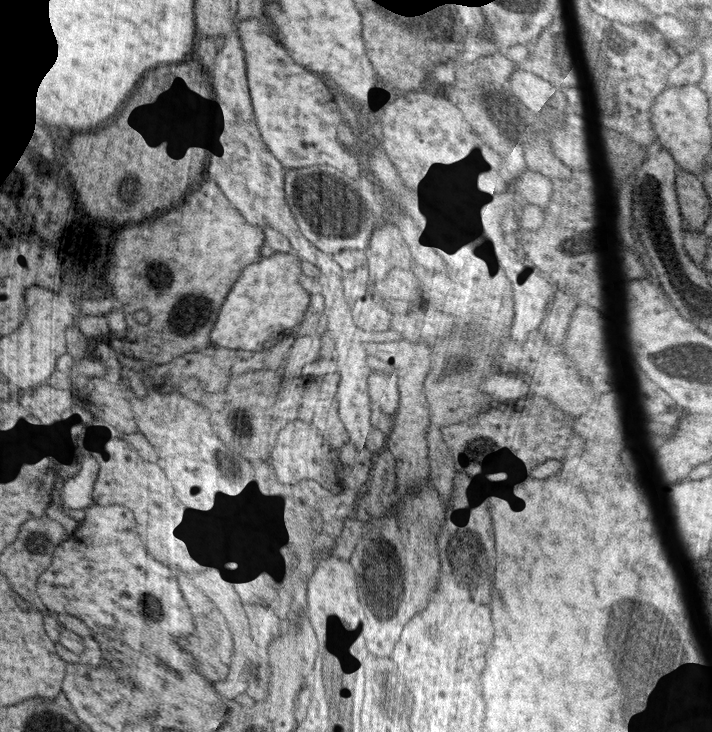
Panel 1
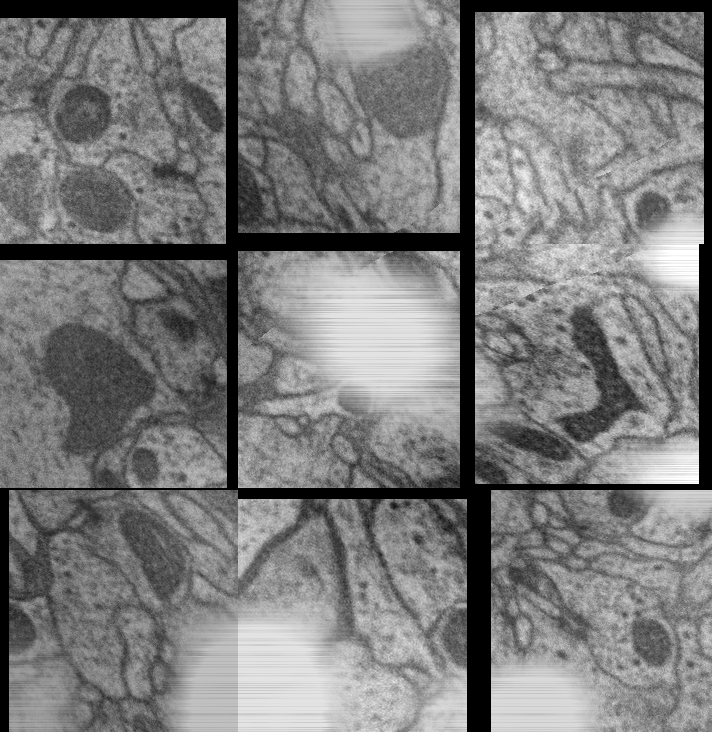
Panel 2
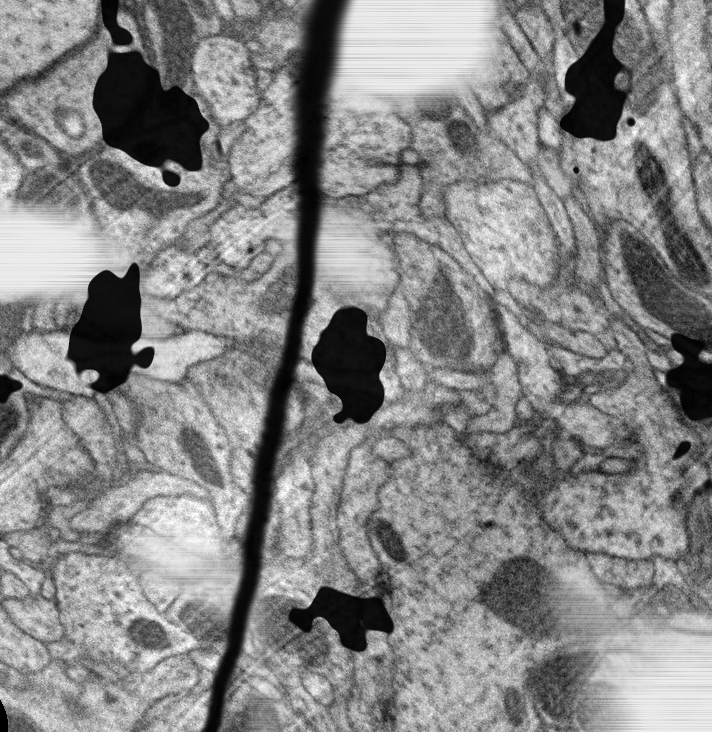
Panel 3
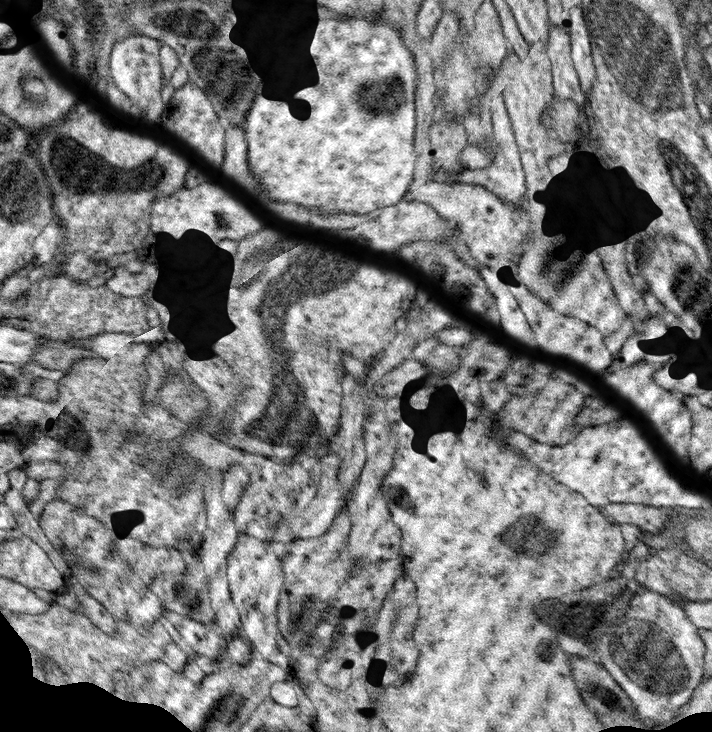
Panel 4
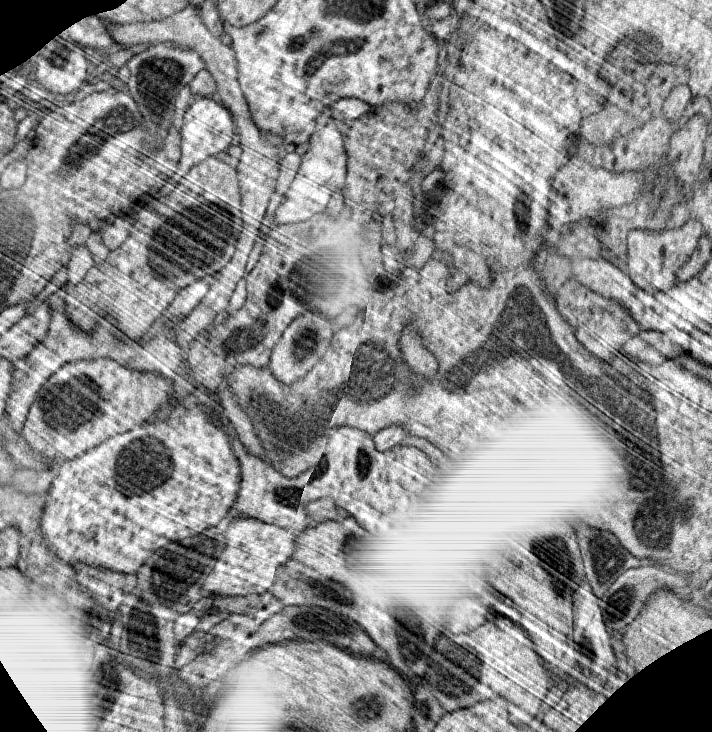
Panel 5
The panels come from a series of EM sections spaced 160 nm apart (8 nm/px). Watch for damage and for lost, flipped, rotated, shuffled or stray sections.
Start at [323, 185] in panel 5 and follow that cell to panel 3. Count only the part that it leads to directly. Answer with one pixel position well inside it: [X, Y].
[539, 383]

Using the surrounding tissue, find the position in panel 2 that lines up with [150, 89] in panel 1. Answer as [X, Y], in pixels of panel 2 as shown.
[274, 570]

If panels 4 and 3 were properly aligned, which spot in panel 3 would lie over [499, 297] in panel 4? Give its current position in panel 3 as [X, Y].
[488, 290]

